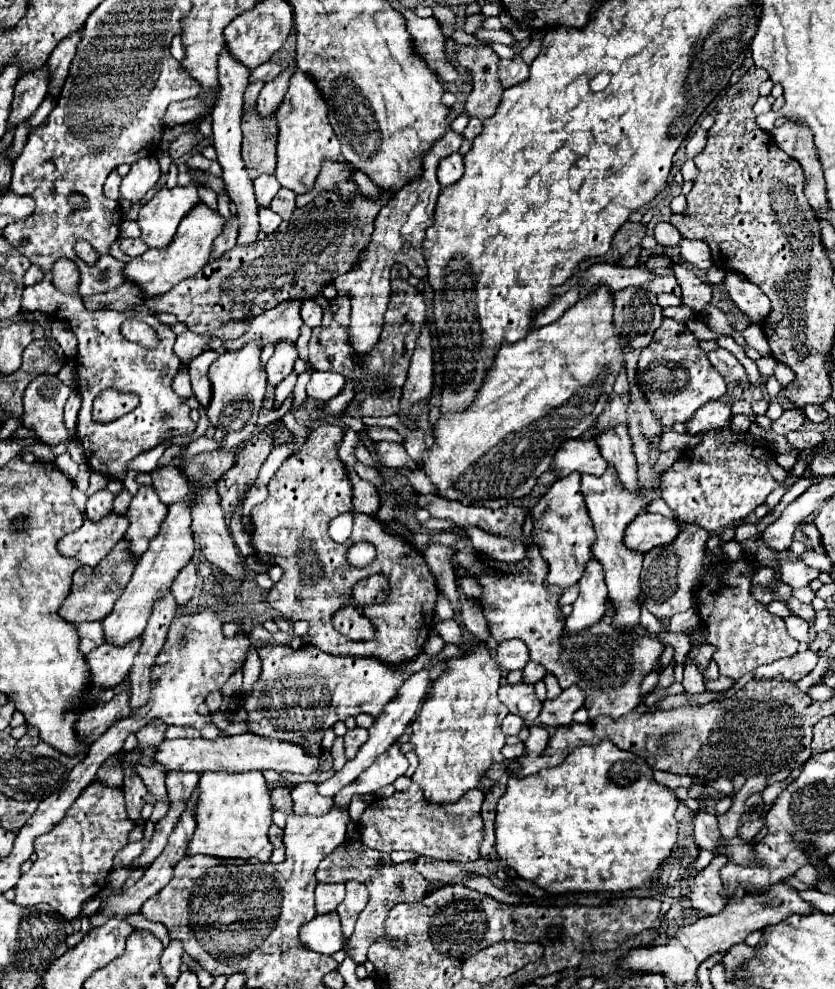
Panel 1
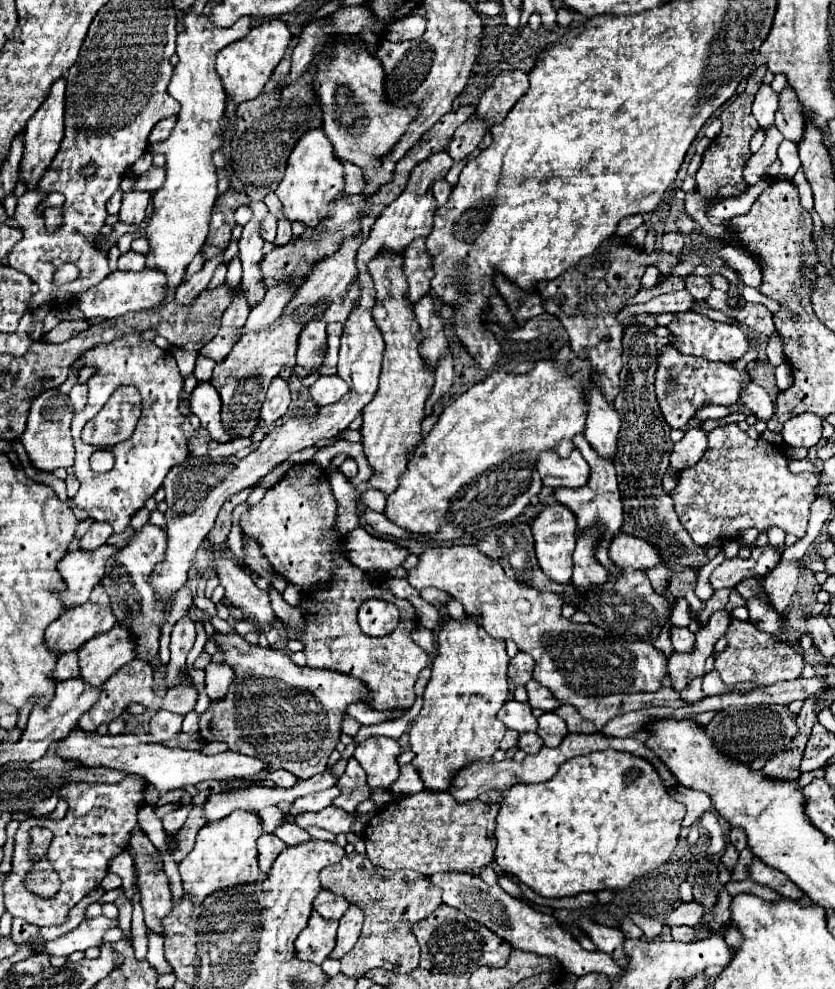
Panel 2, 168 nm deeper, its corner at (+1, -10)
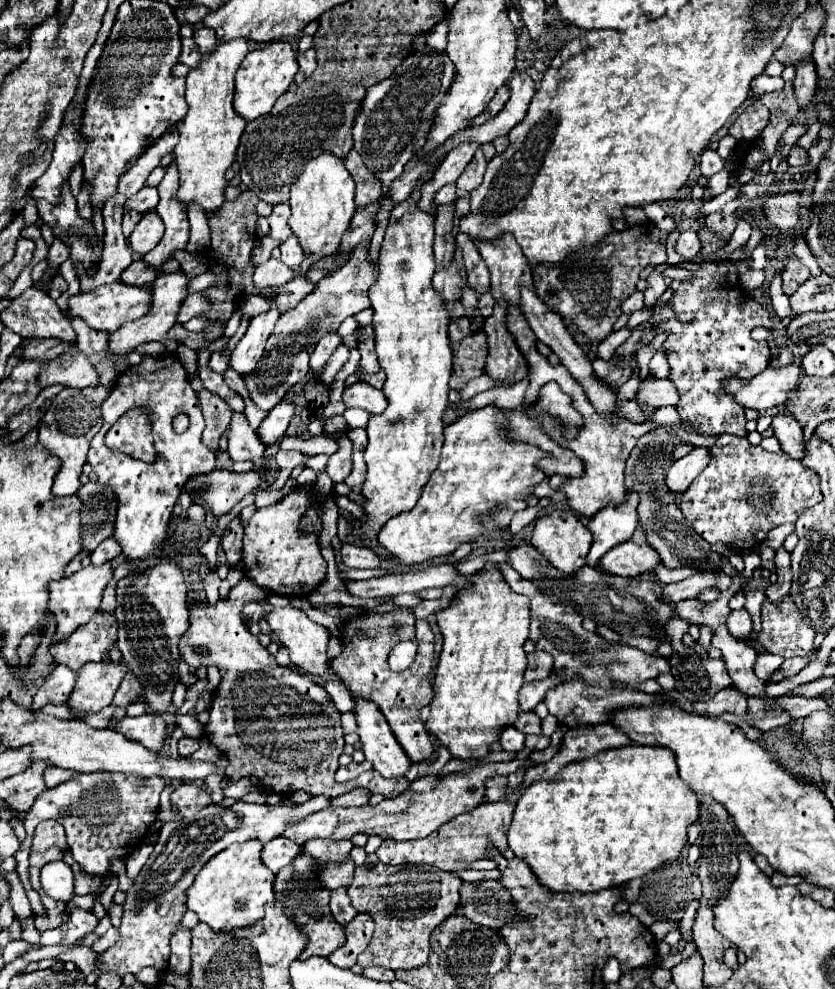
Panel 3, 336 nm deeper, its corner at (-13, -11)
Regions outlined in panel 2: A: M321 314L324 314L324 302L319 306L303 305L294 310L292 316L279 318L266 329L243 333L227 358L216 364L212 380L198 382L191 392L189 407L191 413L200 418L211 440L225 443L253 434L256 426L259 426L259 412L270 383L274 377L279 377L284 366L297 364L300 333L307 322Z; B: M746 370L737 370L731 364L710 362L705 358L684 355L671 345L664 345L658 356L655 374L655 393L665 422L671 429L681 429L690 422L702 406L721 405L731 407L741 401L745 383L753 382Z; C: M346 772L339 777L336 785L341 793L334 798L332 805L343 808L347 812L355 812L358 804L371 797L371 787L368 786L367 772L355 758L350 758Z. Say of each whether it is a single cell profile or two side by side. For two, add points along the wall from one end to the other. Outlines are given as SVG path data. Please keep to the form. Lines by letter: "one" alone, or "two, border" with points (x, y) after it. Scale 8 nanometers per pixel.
A: two, border (210, 381), (220, 398), (221, 423), (235, 438)
B: one
C: one

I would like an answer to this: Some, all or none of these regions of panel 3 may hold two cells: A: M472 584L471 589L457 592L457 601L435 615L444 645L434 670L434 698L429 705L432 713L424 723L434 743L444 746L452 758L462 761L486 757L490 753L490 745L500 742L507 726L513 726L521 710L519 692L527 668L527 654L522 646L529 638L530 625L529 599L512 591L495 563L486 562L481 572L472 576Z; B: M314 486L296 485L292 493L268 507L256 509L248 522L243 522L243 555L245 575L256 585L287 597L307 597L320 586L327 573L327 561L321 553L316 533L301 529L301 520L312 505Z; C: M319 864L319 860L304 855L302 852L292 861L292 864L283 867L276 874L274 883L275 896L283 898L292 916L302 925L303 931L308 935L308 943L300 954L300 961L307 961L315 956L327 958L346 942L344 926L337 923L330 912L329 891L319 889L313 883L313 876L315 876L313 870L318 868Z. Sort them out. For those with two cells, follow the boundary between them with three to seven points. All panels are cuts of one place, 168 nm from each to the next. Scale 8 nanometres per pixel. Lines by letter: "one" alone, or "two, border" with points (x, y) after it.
A: one
B: one
C: one

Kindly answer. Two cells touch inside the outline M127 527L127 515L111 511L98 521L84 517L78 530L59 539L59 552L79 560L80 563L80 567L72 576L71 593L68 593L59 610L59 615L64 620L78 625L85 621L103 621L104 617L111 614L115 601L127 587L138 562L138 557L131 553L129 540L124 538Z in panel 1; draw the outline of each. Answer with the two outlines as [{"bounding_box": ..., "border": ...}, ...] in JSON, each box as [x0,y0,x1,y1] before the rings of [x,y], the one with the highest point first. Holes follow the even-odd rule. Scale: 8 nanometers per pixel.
[{"bounding_box":[57,511,127,568],"border":[[[115,511],[98,521],[84,517],[81,527],[62,536],[57,546],[61,554],[79,560],[84,567],[95,568],[119,540],[125,537],[127,527],[127,515]]]},{"bounding_box":[59,537,138,625],"border":[[[123,537],[95,568],[80,565],[72,576],[71,593],[68,593],[67,599],[61,605],[59,615],[75,625],[85,621],[103,621],[104,617],[111,614],[115,601],[127,587],[137,562],[138,557],[132,555],[129,540]]]}]

